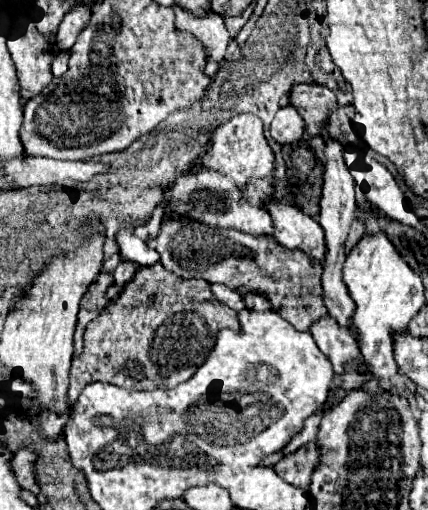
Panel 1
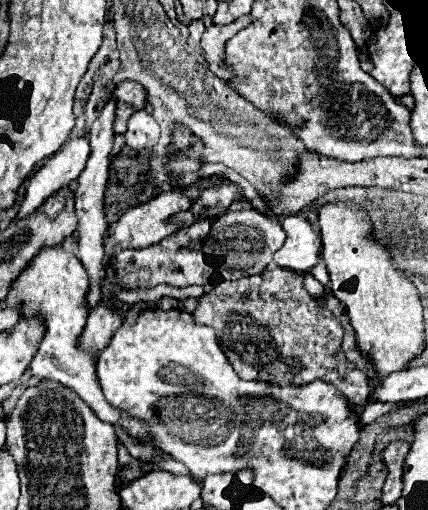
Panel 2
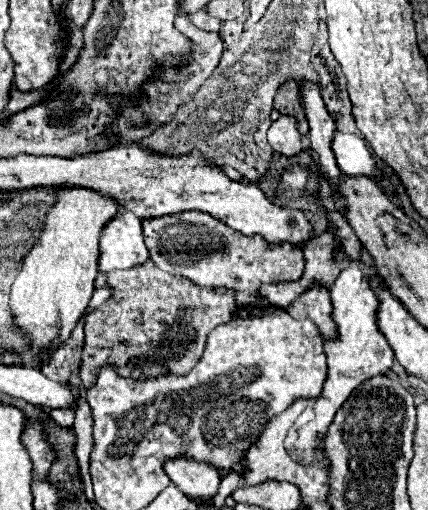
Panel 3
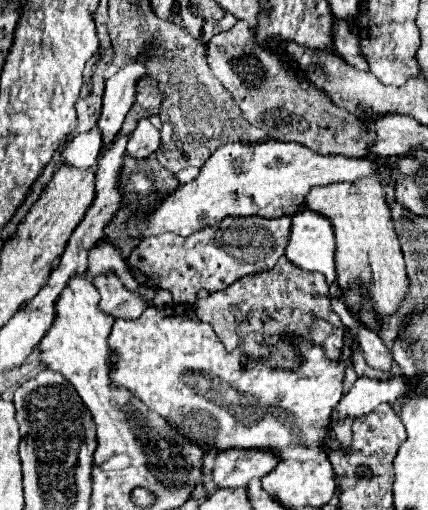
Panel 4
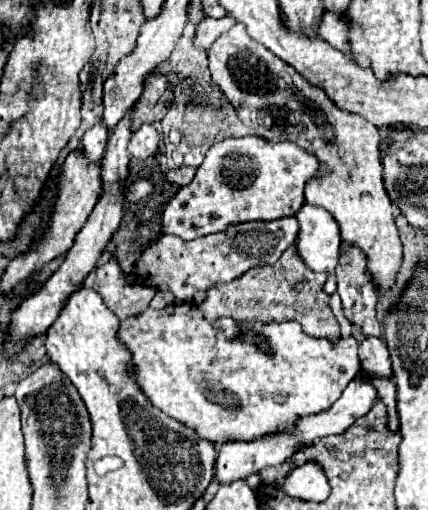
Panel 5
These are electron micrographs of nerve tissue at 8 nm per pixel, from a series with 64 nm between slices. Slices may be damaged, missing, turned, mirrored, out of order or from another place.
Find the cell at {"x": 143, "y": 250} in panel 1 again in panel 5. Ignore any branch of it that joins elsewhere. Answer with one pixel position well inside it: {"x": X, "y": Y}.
{"x": 317, "y": 245}

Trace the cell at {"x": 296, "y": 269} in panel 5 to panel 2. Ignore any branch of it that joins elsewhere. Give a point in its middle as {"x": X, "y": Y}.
{"x": 271, "y": 330}

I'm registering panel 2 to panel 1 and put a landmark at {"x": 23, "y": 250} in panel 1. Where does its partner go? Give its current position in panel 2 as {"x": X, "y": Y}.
{"x": 404, "y": 250}

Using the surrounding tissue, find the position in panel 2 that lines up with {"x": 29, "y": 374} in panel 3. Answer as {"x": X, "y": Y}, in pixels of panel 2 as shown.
{"x": 398, "y": 374}

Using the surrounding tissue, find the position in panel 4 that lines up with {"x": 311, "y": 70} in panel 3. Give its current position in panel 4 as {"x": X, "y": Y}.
{"x": 116, "y": 70}

